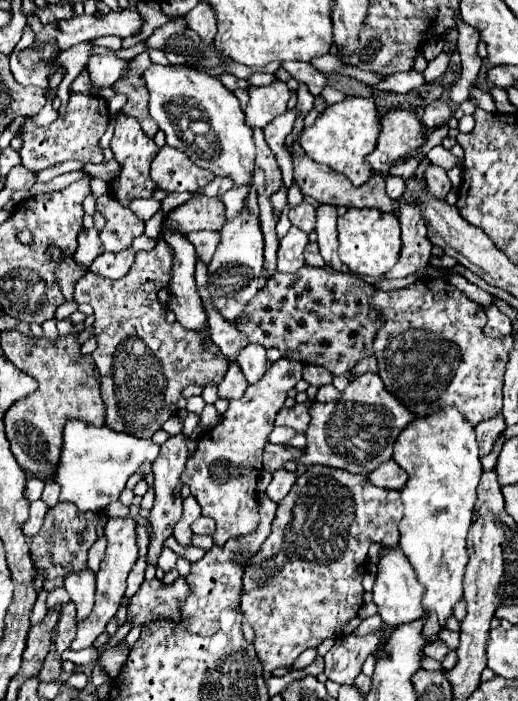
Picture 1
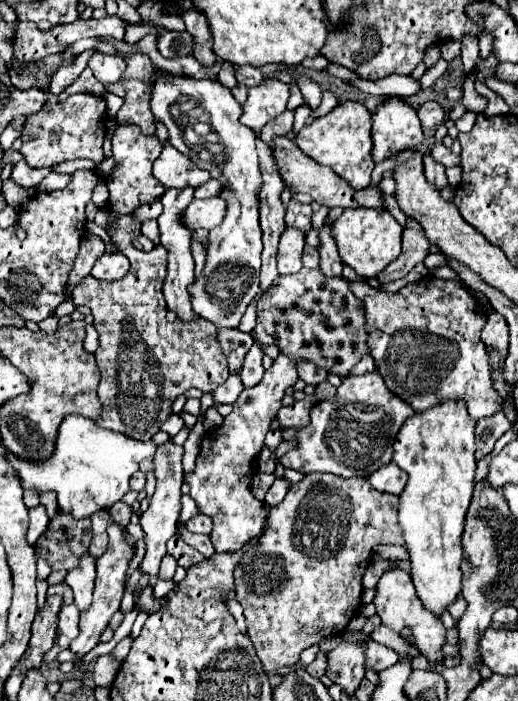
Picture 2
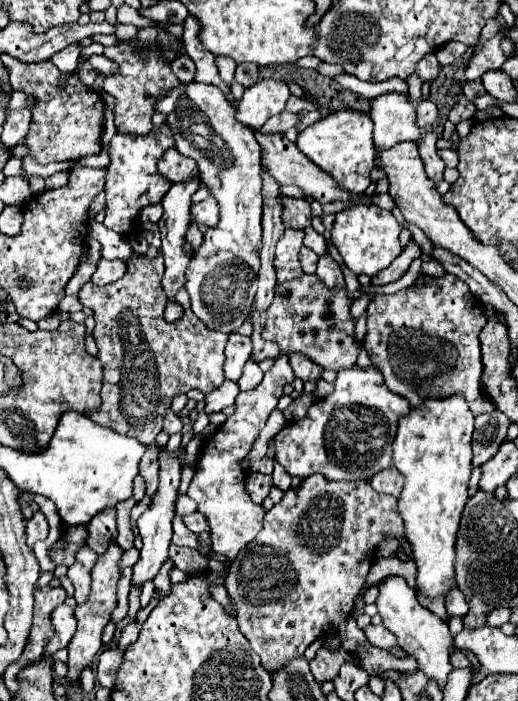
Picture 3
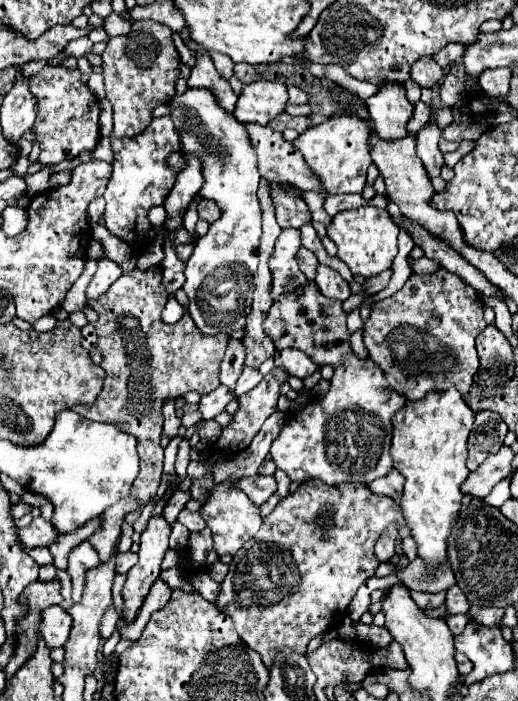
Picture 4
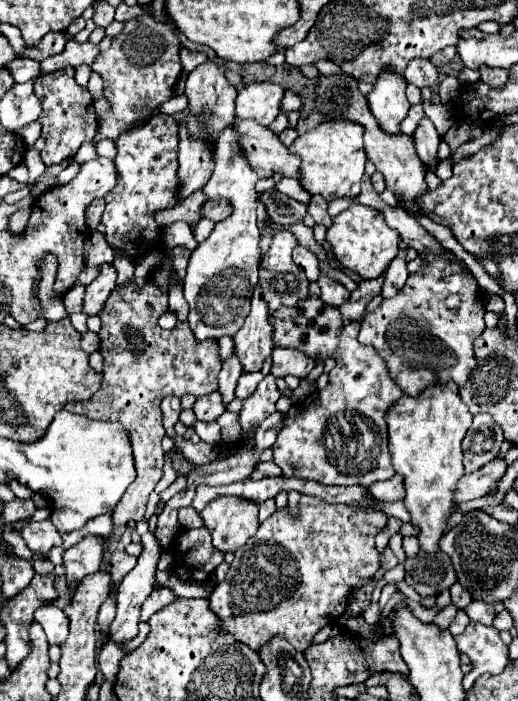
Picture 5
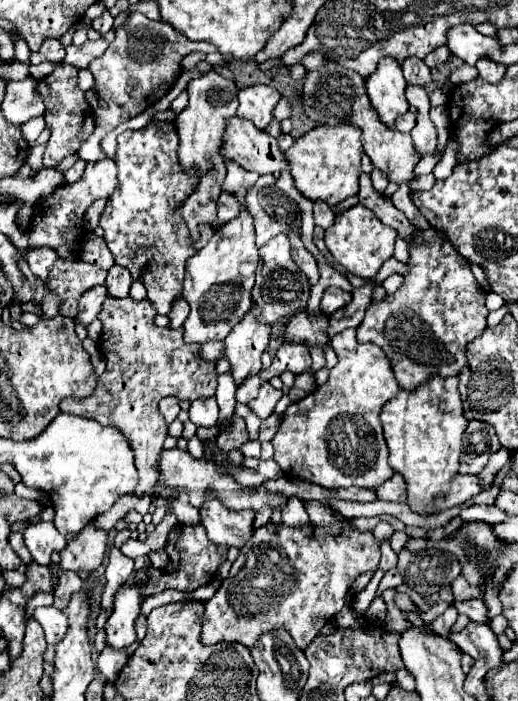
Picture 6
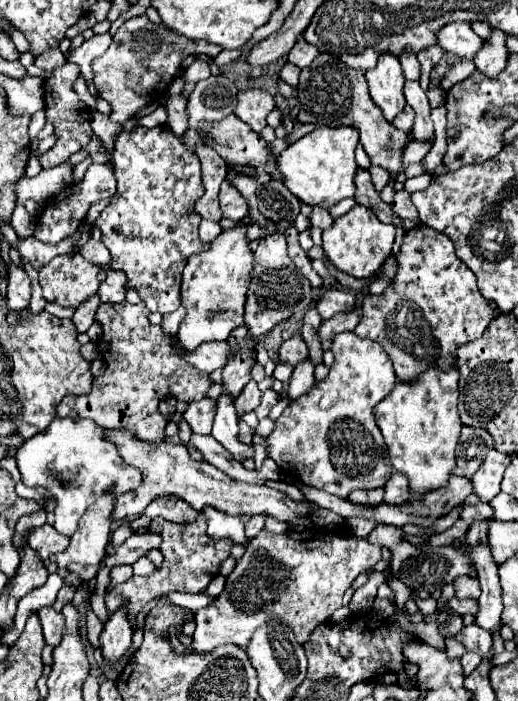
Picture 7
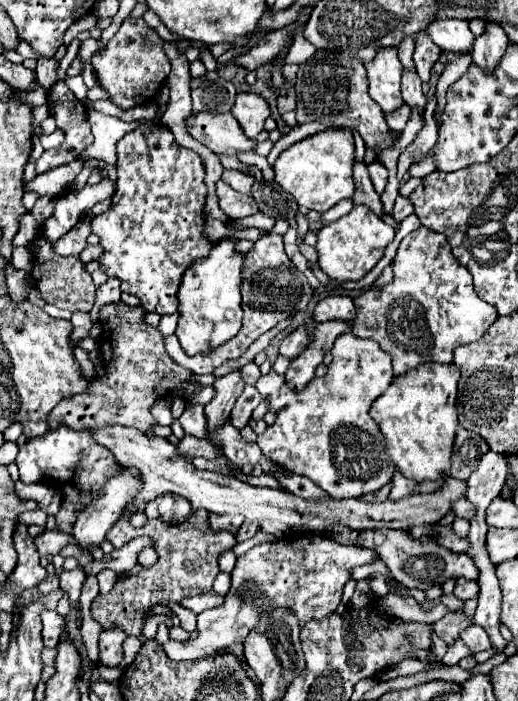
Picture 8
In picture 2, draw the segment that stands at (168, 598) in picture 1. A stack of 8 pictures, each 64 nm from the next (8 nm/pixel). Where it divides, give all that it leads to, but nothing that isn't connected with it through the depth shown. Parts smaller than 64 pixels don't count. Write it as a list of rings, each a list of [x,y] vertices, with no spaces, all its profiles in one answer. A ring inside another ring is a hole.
[[[144,588],[142,590],[142,594],[138,596],[138,612],[156,612],[156,608],[160,608],[160,604],[162,604],[162,600],[156,600],[154,596],[152,596],[152,590],[150,588]]]

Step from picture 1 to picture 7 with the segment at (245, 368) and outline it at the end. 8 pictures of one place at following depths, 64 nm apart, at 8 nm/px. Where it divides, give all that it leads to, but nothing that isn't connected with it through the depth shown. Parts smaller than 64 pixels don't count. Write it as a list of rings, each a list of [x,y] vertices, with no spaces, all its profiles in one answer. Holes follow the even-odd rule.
[[[250,380],[250,382],[244,386],[242,394],[240,394],[240,396],[236,398],[236,402],[234,402],[236,414],[242,416],[242,414],[254,410],[254,408],[260,404],[260,396],[262,396],[262,392],[258,390],[258,384],[256,384],[254,380]]]

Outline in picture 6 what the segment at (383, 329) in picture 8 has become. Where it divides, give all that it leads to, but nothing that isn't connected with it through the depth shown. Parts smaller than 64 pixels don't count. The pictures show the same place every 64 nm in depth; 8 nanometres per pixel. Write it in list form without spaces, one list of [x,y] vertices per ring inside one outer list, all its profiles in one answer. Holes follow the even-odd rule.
[[[420,230],[408,242],[408,250],[410,250],[408,272],[404,274],[402,286],[394,294],[386,294],[382,302],[370,304],[366,308],[366,318],[358,326],[358,340],[378,344],[390,358],[400,388],[414,390],[432,374],[440,376],[460,374],[462,366],[466,364],[466,352],[464,352],[466,346],[474,338],[478,338],[486,328],[488,308],[484,304],[486,292],[476,282],[470,264],[454,250],[454,246],[442,234],[434,230]]]

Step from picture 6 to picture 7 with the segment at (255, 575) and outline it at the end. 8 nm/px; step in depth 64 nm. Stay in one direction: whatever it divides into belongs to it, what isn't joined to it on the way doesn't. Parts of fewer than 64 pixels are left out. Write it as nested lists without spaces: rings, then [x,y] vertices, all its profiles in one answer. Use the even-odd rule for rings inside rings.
[[[313,529],[310,532],[291,530],[290,534],[276,536],[262,530],[250,540],[244,556],[226,578],[224,592],[208,608],[196,612],[196,632],[192,644],[182,644],[177,638],[177,630],[169,628],[172,650],[176,650],[176,654],[190,650],[204,654],[224,644],[246,648],[254,630],[272,616],[288,624],[298,642],[304,644],[312,630],[330,620],[332,612],[342,606],[342,596],[356,576],[372,568],[380,558],[380,548],[356,536],[328,532],[324,536]]]

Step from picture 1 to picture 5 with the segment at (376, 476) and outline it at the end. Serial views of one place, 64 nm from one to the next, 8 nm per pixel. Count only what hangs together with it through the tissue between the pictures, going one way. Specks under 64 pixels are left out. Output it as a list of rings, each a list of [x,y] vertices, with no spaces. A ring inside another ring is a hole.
[[[394,474],[390,480],[376,482],[368,490],[376,500],[384,500],[384,502],[404,500],[404,484],[402,484],[402,476],[400,474]]]

